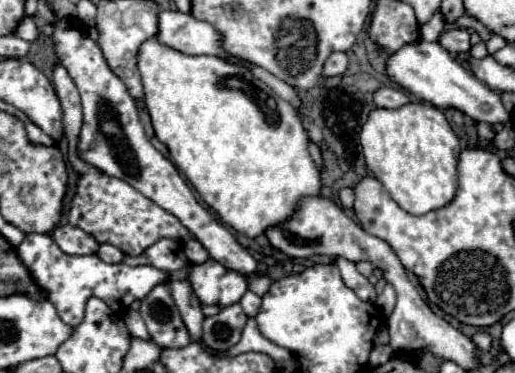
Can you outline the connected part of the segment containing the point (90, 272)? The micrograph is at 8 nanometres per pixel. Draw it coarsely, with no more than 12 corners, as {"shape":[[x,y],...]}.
{"shape":[[25,235],[17,255],[59,317],[81,323],[89,297],[115,313],[167,279],[149,265],[65,255]]}

